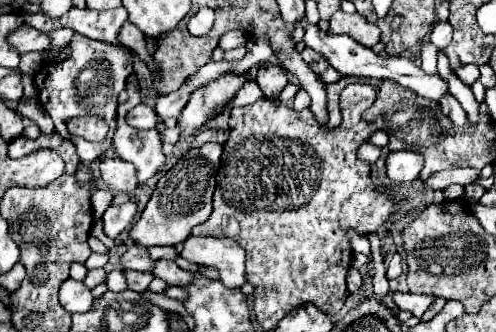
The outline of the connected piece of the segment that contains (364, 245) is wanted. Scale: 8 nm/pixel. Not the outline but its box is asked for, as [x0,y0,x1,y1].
[347,230,371,255]

